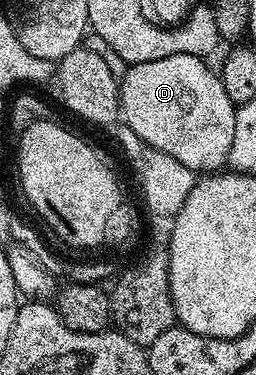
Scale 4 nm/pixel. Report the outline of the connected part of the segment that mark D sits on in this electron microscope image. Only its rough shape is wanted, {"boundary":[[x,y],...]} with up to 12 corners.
{"boundary":[[203,57],[128,64],[126,128],[210,175],[236,105]]}

